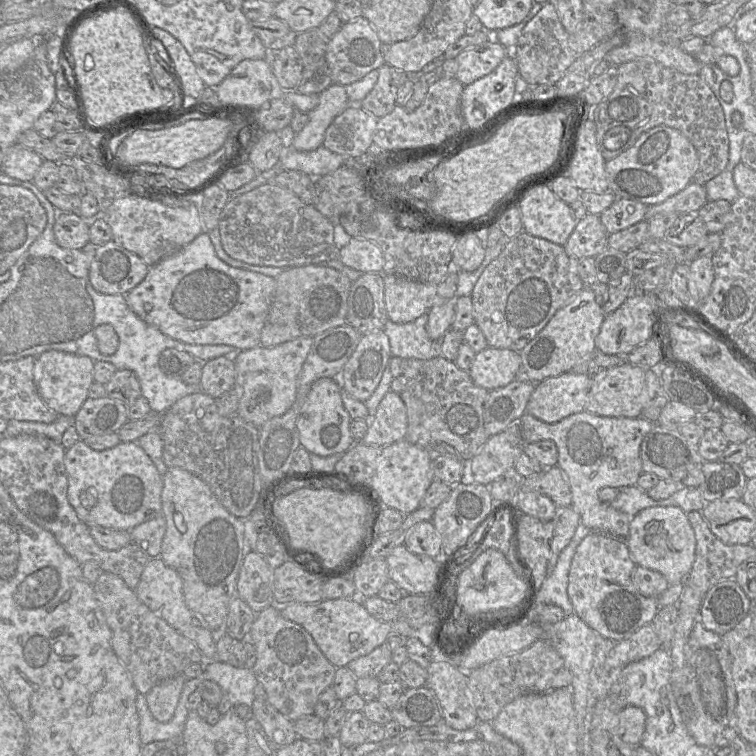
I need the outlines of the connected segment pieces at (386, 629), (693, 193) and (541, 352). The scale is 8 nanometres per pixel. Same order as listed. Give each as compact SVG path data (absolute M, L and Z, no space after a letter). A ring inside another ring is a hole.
M338 598L280 607L281 615L303 627L311 635L321 653L336 669L346 667L352 660L371 653L385 642L390 633L413 637L413 628L405 620L399 617L390 622L378 620L368 613L361 599Z
M692 181L686 188L660 204L648 206L644 219L649 221L656 215L697 213L707 202L704 185Z
M584 286L573 300L560 308L536 337L519 352L521 366L516 379L539 383L546 378L571 371L576 364L596 350L596 338L605 317L606 314L596 302L592 288Z

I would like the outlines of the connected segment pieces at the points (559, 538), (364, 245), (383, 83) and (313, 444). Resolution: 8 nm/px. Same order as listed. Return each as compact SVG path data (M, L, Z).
M572 506L559 509L554 520L554 536L551 541L551 555L547 565L548 575L553 571L559 554L569 544L579 524L580 515Z
M351 238L349 243L339 250L339 260L362 273L382 273L384 266L380 247L365 238Z
M383 64L378 72L379 77L375 86L360 105L376 118L381 118L391 113L397 105L397 93L408 80L408 76L406 72L397 70L389 64Z
M321 378L310 387L302 399L302 405L296 419L300 446L309 453L321 457L336 453L345 453L356 442L351 435L350 416L341 398L342 387L334 378Z

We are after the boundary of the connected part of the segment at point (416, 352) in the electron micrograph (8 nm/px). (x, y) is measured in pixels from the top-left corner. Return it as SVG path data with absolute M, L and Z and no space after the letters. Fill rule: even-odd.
M424 313L414 321L408 323L394 323L388 319L383 331L389 338L391 356L402 359L428 360L440 355L440 341L432 341L426 331L428 313Z

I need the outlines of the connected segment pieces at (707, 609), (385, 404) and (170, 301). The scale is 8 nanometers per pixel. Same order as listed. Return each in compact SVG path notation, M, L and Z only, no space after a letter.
M735 578L722 580L704 596L699 620L707 630L722 636L742 621L750 610L753 612L753 601Z
M389 390L380 401L362 442L375 447L384 447L405 438L408 419L403 400Z
M208 232L201 233L178 252L149 267L144 280L125 295L129 308L145 323L187 344L230 345L240 350L261 346L261 332L276 288L274 278L223 262L215 252Z

